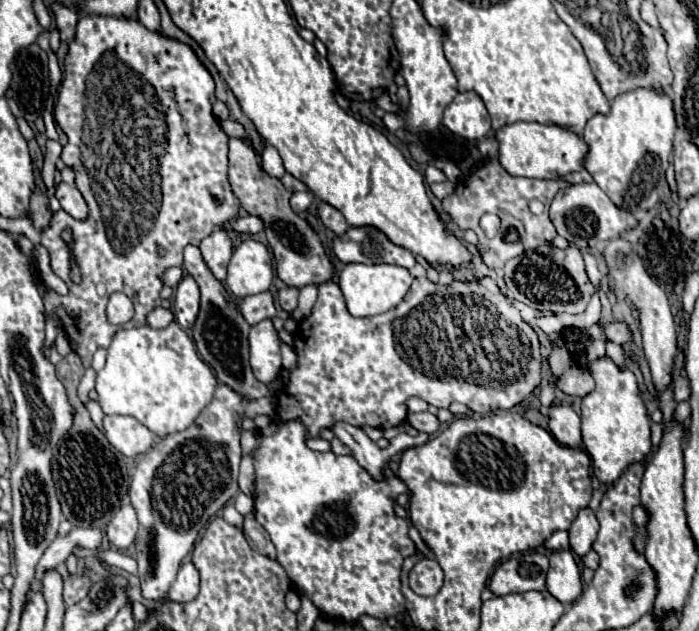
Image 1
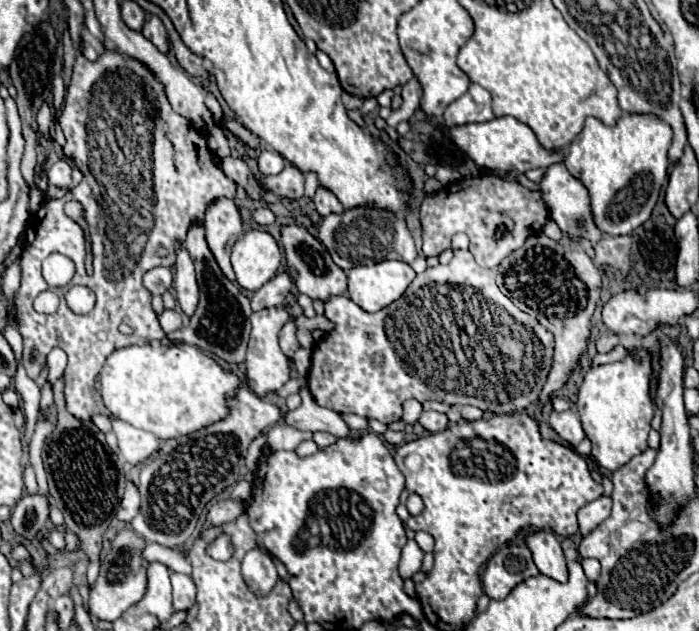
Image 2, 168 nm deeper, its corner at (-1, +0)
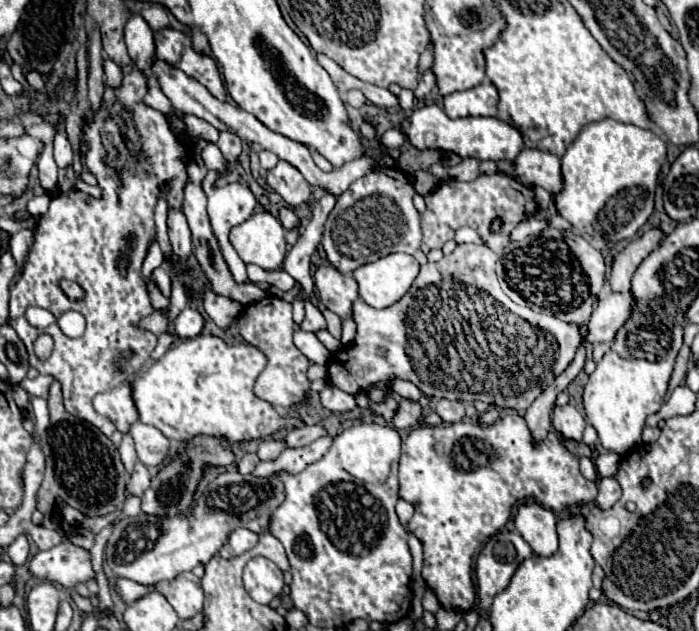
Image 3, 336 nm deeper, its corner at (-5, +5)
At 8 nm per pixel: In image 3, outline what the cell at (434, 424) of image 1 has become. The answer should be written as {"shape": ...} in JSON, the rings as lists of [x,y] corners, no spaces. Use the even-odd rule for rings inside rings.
{"shape":[[[440,400],[434,406],[436,414],[444,420],[444,422],[460,422],[464,418],[464,404],[462,402],[452,402],[452,400]]]}

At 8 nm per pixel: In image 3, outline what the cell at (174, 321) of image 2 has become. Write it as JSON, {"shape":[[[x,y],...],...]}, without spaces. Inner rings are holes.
{"shape":[[[184,308],[174,322],[174,330],[178,334],[178,338],[194,338],[200,334],[204,326],[204,318],[200,316],[200,312],[192,310],[192,308]]]}

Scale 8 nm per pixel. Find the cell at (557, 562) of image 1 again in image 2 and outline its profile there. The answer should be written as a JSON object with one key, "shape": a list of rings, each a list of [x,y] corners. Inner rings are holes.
{"shape":[[[536,531],[536,533],[528,535],[524,541],[526,541],[526,547],[530,549],[532,559],[540,573],[544,573],[556,581],[566,581],[566,577],[568,577],[566,559],[560,549],[560,541],[558,541],[556,533]]]}

